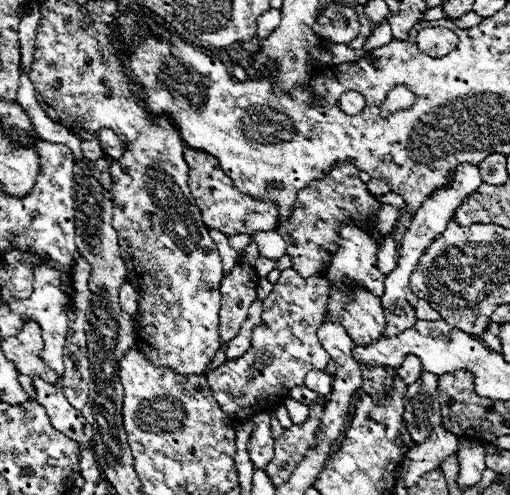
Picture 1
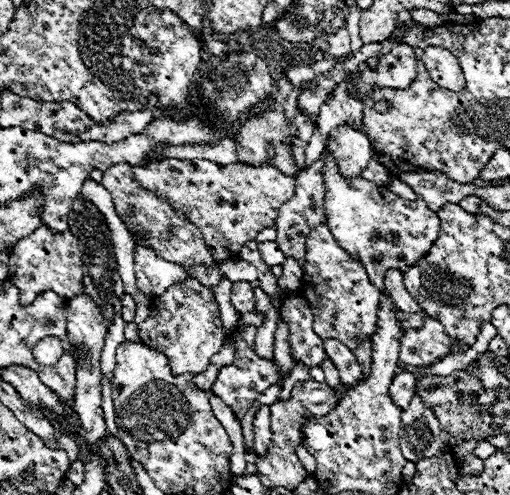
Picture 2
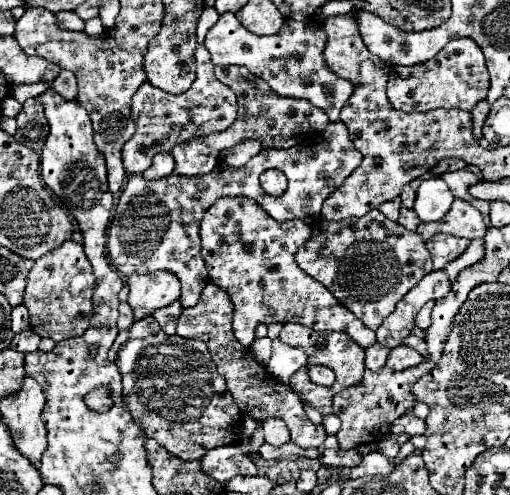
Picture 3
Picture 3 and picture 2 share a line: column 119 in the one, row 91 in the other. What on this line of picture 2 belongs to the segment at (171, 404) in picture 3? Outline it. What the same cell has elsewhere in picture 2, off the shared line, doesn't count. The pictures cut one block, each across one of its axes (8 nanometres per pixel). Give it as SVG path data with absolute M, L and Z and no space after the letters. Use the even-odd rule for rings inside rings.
M400 42L380 58L376 70L364 72L356 82L352 82L350 92L356 92L360 98L364 98L370 92L372 84L386 88L408 88L414 76L416 76L414 48L406 42Z

